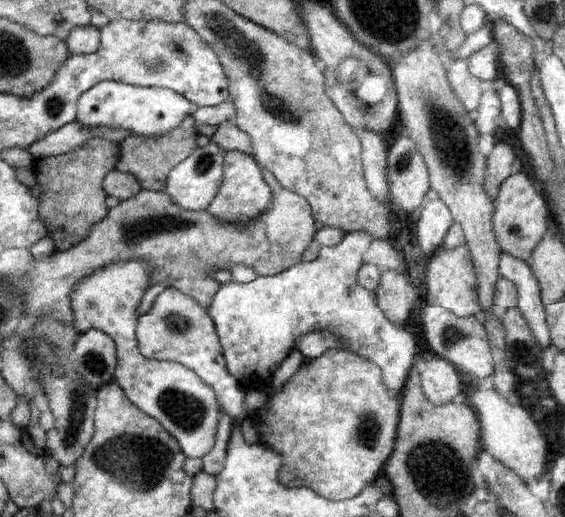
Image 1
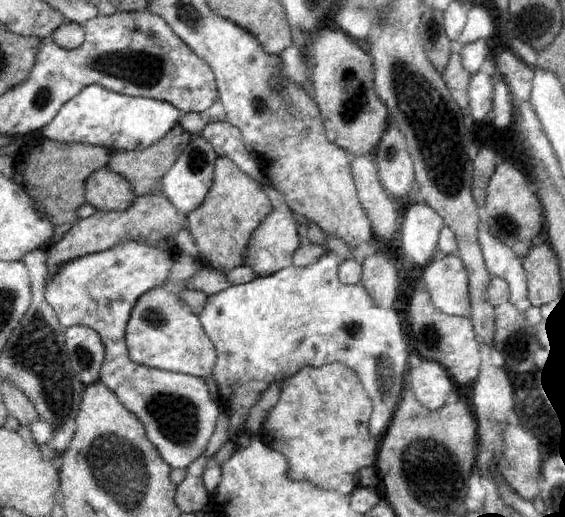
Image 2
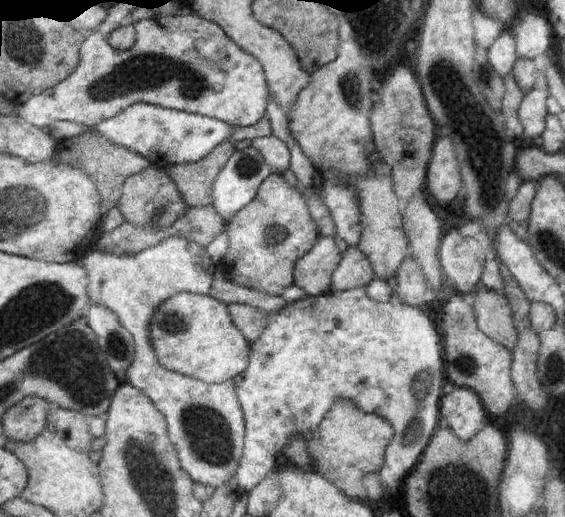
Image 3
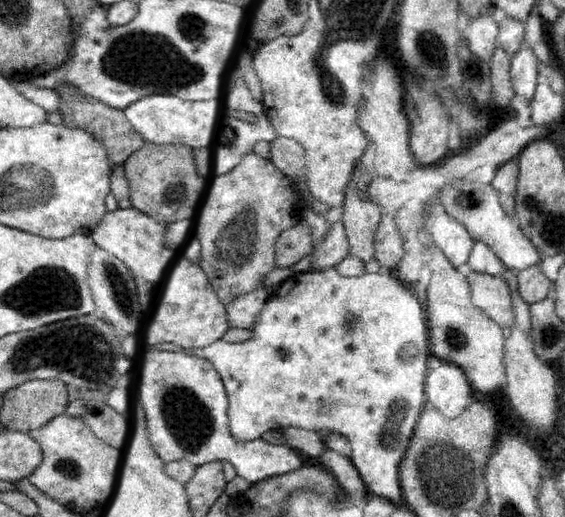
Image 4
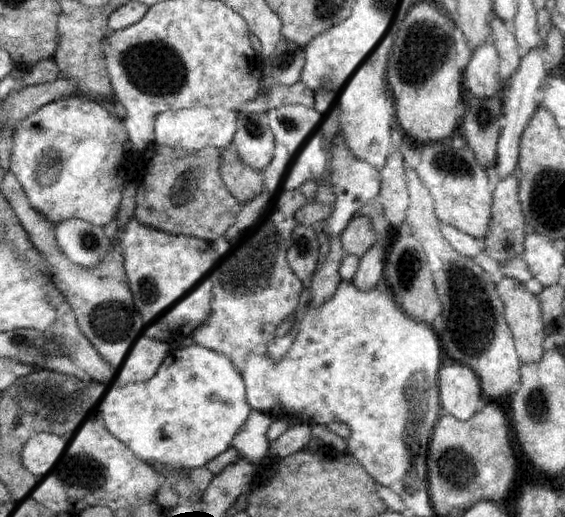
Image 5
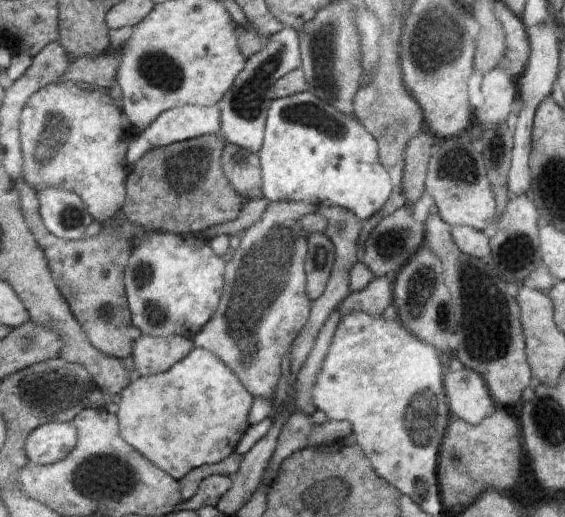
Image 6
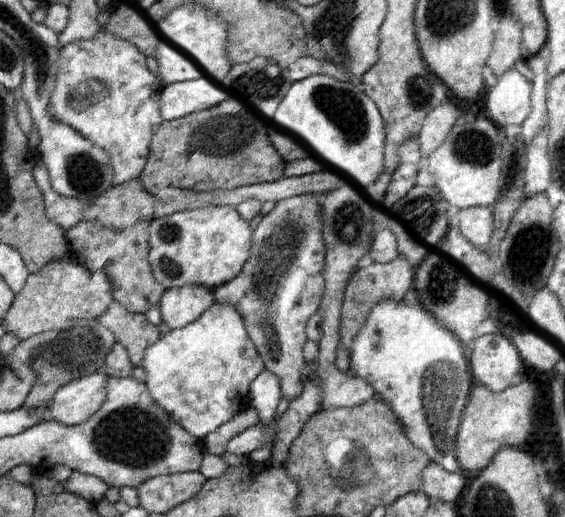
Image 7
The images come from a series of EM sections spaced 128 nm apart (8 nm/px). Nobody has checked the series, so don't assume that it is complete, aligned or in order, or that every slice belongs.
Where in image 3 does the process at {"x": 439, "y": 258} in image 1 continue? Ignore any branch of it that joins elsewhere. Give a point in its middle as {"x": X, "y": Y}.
{"x": 494, "y": 314}

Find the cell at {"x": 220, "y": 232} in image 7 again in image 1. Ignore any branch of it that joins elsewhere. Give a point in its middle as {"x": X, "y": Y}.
{"x": 177, "y": 328}

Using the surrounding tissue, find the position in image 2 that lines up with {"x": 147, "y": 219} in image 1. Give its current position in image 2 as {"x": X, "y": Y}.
{"x": 131, "y": 223}

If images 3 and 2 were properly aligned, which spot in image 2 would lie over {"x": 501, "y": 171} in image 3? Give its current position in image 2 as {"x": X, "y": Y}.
{"x": 459, "y": 145}

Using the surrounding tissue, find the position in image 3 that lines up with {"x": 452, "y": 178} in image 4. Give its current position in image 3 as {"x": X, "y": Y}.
{"x": 469, "y": 204}

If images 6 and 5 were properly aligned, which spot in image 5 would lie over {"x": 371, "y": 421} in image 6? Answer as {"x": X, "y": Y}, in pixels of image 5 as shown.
{"x": 366, "y": 418}

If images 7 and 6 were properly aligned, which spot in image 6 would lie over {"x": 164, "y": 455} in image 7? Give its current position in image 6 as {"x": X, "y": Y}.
{"x": 150, "y": 491}

